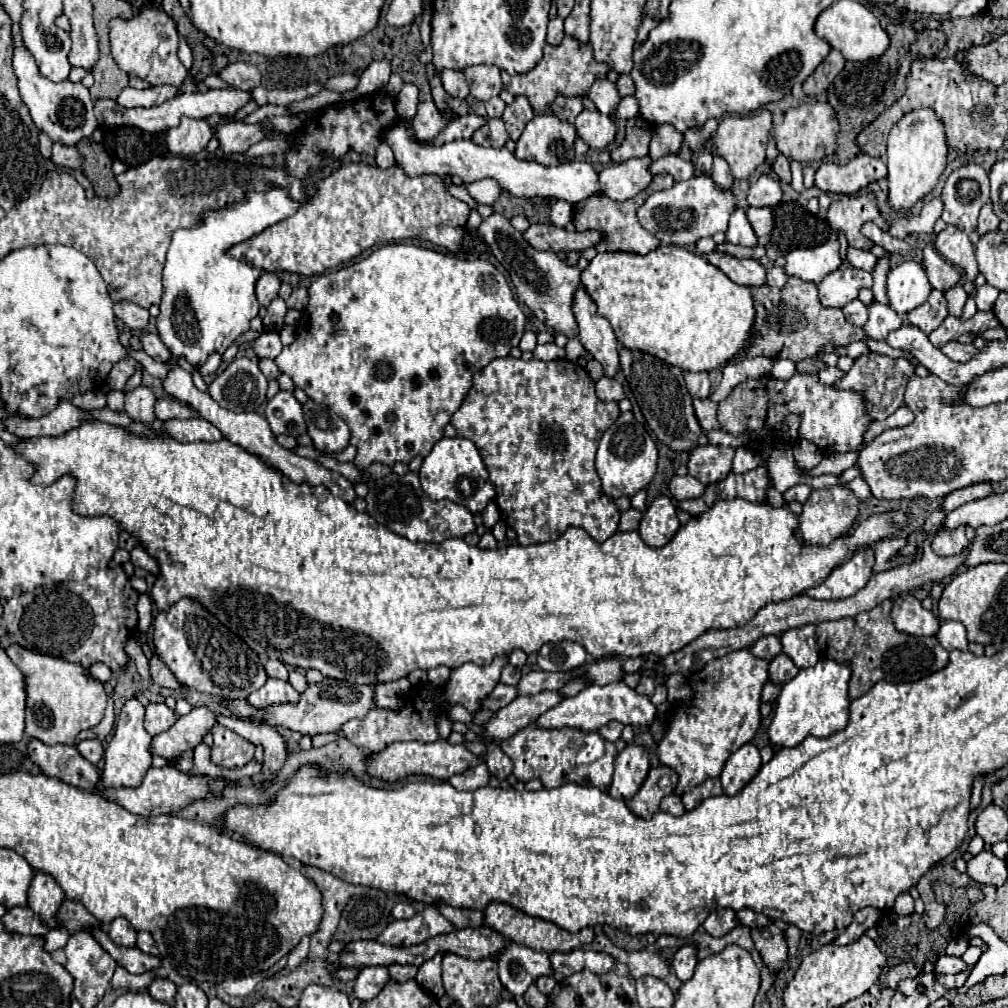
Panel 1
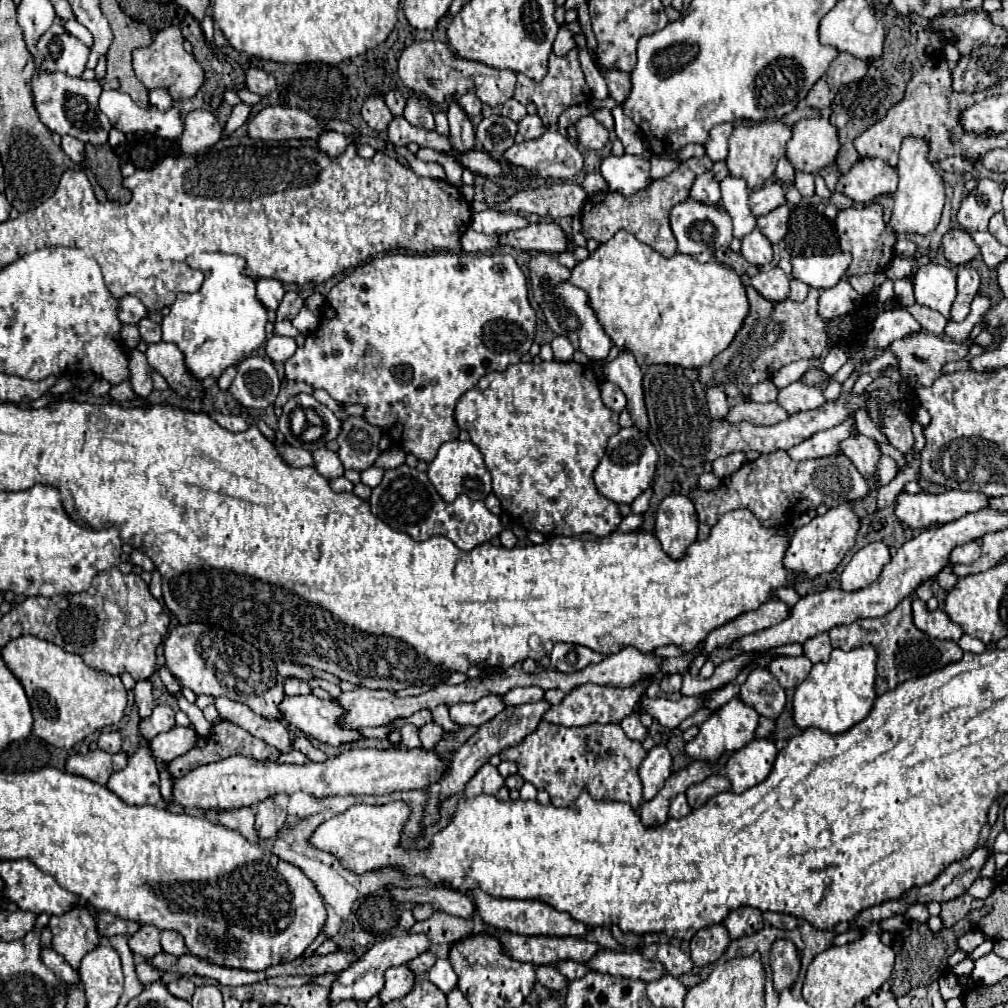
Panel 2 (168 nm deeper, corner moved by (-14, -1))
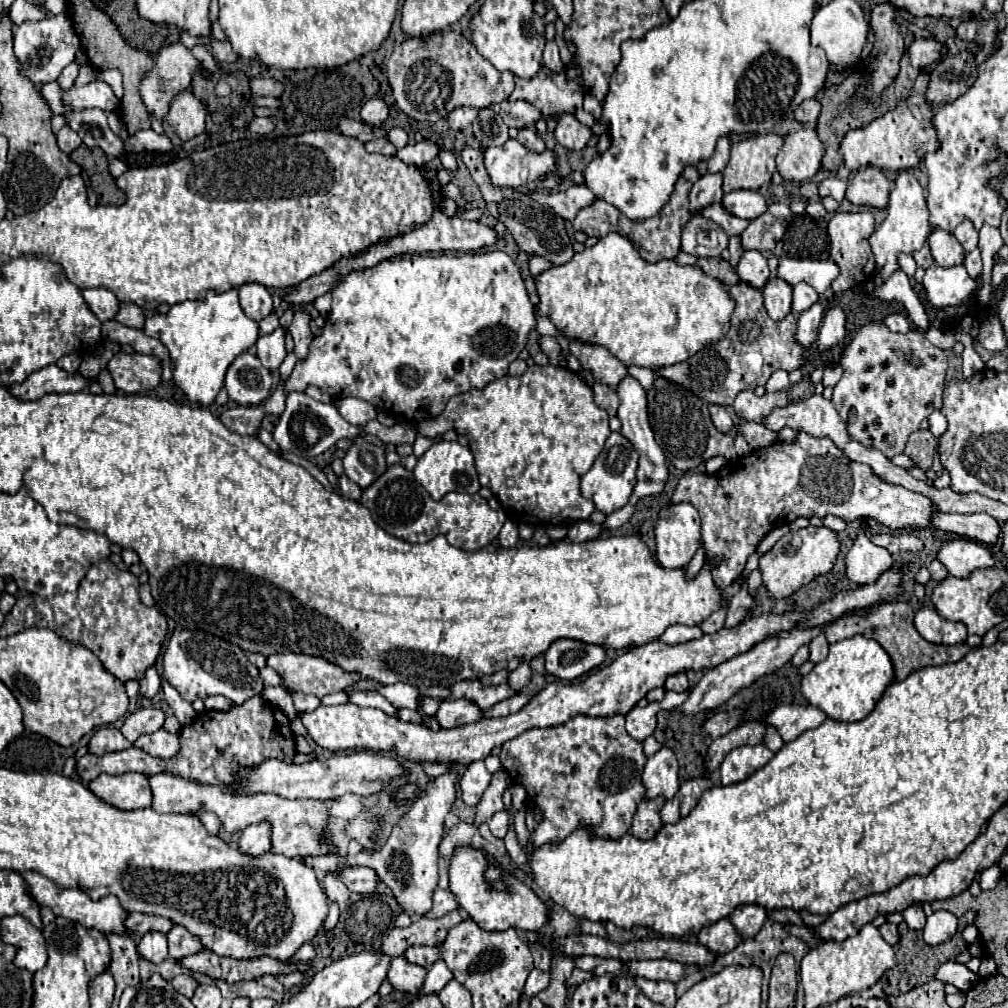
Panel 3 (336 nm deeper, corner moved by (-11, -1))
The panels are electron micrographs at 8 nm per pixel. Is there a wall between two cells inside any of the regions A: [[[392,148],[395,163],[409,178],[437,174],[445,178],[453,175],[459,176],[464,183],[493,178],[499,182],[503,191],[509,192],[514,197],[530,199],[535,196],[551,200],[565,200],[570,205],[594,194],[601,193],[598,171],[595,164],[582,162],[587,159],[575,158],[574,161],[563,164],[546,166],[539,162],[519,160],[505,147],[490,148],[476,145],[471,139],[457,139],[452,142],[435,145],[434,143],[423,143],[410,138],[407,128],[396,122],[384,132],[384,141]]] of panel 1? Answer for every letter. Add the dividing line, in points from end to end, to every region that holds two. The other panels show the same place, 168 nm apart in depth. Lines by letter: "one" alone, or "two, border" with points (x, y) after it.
A: one

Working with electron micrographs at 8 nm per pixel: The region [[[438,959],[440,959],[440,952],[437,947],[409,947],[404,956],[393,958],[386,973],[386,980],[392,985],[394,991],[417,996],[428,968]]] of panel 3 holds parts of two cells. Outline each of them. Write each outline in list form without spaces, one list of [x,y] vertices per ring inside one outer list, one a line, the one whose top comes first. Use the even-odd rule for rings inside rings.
[[[414,946],[409,947],[404,953],[407,962],[425,967],[428,970],[435,961],[440,959],[439,948],[431,946]]]
[[[397,956],[393,958],[387,970],[386,980],[392,985],[394,991],[417,996],[426,975],[425,967],[407,962],[404,956]]]

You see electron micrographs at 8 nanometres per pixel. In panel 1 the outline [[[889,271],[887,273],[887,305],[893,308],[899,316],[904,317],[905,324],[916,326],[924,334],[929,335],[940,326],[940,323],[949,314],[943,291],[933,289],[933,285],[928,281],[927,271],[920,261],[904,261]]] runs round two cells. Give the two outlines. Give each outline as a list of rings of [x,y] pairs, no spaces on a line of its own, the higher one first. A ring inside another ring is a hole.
[[[908,260],[894,266],[887,276],[887,305],[899,316],[905,317],[907,312],[924,304],[933,290],[920,261]]]
[[[933,289],[924,304],[905,315],[905,324],[920,328],[924,334],[932,333],[947,317],[947,303],[943,291]]]

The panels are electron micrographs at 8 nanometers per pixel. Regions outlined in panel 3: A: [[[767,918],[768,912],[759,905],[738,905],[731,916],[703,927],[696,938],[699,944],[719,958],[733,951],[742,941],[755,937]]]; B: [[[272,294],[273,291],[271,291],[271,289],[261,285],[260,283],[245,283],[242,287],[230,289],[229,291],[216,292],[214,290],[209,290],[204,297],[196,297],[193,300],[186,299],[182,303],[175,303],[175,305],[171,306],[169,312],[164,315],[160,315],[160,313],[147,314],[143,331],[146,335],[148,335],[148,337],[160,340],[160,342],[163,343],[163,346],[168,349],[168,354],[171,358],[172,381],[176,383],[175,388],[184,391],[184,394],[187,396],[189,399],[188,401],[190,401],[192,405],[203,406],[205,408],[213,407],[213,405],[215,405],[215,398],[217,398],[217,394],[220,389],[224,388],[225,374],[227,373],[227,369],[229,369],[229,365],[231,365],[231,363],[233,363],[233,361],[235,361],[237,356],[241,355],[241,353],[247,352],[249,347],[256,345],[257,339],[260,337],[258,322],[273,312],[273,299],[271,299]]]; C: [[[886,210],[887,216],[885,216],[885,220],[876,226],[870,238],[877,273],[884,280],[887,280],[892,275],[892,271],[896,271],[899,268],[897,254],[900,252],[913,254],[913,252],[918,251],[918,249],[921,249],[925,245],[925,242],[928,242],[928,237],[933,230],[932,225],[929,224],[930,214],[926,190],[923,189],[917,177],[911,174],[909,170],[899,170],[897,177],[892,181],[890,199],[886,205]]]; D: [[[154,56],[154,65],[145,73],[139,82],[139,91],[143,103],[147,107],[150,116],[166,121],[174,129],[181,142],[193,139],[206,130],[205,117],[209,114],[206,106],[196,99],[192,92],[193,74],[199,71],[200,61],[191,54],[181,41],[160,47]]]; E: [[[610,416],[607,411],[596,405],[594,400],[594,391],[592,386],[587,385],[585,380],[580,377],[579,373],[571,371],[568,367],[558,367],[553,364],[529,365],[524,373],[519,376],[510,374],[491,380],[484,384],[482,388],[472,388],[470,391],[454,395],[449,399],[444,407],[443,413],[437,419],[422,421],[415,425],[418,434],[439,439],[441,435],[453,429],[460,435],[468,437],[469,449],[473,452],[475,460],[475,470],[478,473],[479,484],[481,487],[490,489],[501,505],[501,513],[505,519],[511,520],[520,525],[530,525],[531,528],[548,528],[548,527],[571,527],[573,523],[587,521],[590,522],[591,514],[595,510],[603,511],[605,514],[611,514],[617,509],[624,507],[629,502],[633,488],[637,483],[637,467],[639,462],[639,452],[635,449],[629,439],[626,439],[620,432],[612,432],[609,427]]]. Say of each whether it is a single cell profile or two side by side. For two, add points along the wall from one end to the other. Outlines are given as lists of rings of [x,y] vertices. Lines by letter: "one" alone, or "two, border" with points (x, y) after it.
A: two, border (728, 918), (736, 933), (743, 940)
B: two, border (238, 288), (238, 302), (241, 308), (258, 321)
C: one
D: two, border (190, 90), (181, 92), (170, 103), (165, 117)
E: two, border (611, 431), (591, 466), (580, 477), (580, 492), (590, 499), (597, 509)

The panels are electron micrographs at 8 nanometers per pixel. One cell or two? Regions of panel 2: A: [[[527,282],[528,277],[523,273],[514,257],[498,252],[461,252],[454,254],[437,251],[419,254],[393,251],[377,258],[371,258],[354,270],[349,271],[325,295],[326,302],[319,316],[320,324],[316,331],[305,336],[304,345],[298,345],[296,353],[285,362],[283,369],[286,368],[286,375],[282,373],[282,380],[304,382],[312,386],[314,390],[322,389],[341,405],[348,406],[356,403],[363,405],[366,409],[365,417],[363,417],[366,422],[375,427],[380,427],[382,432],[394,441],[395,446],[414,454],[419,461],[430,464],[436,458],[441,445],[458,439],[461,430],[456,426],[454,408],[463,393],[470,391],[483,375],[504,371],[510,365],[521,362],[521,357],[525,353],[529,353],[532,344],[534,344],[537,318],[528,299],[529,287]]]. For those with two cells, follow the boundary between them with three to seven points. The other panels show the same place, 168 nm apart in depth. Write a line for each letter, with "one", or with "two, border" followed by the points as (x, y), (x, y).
A: one

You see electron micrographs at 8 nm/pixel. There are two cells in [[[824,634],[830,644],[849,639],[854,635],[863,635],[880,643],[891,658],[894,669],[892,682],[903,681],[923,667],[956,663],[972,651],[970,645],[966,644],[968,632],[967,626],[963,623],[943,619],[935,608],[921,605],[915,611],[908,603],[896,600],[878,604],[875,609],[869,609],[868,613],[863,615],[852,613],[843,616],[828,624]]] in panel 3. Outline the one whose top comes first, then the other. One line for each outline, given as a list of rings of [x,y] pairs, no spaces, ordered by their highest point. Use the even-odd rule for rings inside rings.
[[[895,600],[891,601],[891,603],[882,603],[878,604],[875,609],[869,609],[868,613],[863,615],[852,613],[837,619],[834,623],[826,626],[824,634],[830,644],[849,639],[849,637],[854,637],[854,635],[863,635],[867,639],[873,639],[873,641],[880,643],[891,658],[894,669],[892,682],[903,681],[911,673],[923,669],[923,667],[956,663],[963,659],[969,651],[972,651],[972,648],[966,642],[956,645],[942,645],[931,643],[921,637],[914,625],[914,612],[915,610],[903,601]]]
[[[922,606],[914,612],[914,625],[921,637],[931,643],[956,645],[966,642],[967,626],[943,619],[935,608]]]

